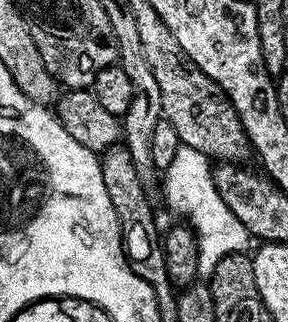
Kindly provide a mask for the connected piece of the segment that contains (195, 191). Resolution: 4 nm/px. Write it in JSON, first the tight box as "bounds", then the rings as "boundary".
{"bounds":[163,146,251,276],"boundary":[[[181,146],[177,150],[175,153],[175,161],[163,172],[163,191],[164,187],[166,205],[175,214],[182,215],[185,218],[182,220],[187,221],[188,226],[192,227],[197,233],[198,276],[212,276],[215,265],[224,255],[244,252],[246,250],[245,246],[251,243],[249,230],[245,228],[243,221],[239,221],[239,217],[235,217],[235,213],[231,213],[231,209],[227,209],[227,201],[223,201],[223,197],[219,197],[219,189],[213,180],[211,161],[203,153],[199,153],[199,149]]]}

